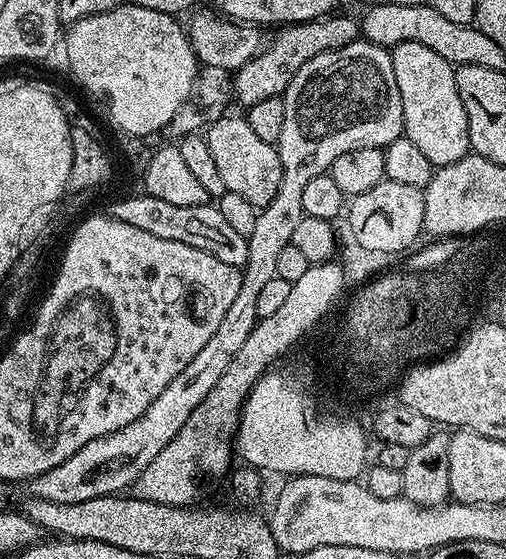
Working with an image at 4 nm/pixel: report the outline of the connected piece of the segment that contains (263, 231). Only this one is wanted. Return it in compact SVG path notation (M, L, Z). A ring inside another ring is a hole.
M358 40L307 60L307 64L295 72L283 95L283 133L275 143L283 168L279 192L271 204L256 211L257 219L247 230L247 264L241 270L239 293L235 295L231 308L227 308L227 316L223 316L219 328L215 328L215 336L211 336L195 360L191 360L191 364L187 364L187 368L183 368L183 372L179 372L179 376L175 376L175 380L155 396L139 420L127 424L127 428L119 432L83 444L71 460L65 460L59 468L51 468L51 472L43 472L43 476L32 479L27 486L30 495L54 504L80 504L96 497L120 495L128 491L139 472L143 472L143 468L147 468L147 464L151 464L151 460L155 460L155 456L175 440L179 428L183 428L191 412L203 404L207 392L219 384L219 376L227 372L227 364L231 364L235 352L239 352L247 336L251 336L259 320L255 312L259 291L263 284L277 277L279 252L298 237L297 225L303 222L303 187L307 180L330 173L335 160L343 156L343 152L355 148L384 148L404 135L403 100L399 100L399 84L395 84L392 59L393 55L386 47Z

